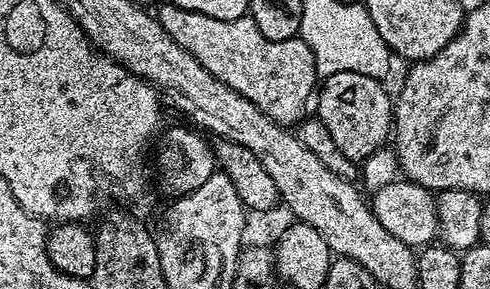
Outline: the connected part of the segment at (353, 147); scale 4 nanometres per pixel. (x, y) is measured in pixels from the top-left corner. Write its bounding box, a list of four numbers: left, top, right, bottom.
[317,73,393,161]

